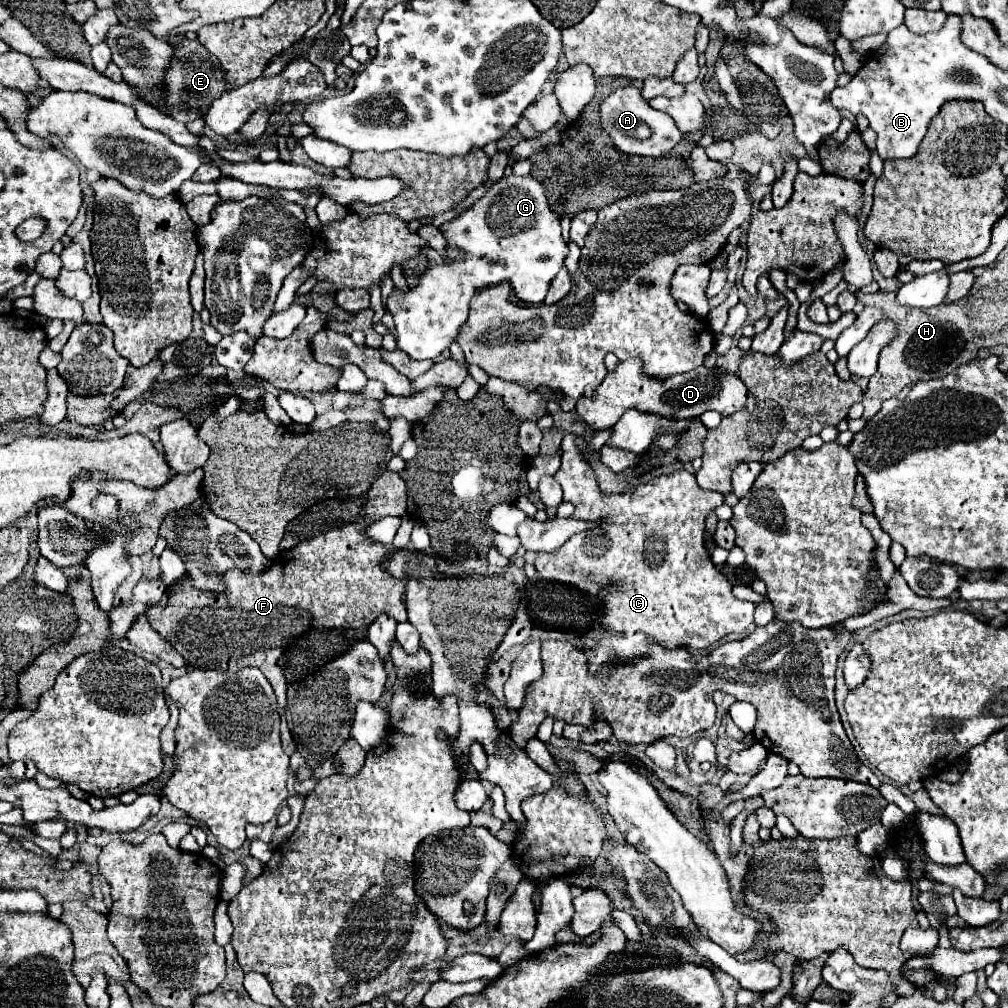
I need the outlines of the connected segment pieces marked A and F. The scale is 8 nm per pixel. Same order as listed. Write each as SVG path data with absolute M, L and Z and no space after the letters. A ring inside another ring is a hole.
M624 86L614 90L610 96L604 98L600 104L600 120L606 134L614 140L614 146L626 154L638 154L638 156L664 156L670 152L682 138L680 130L676 128L674 120L654 110L644 98L640 88L636 86Z
M386 470L378 476L378 480L372 484L368 492L368 504L370 504L370 520L360 520L356 524L346 524L336 530L328 530L308 542L302 542L294 546L292 550L280 552L266 570L258 576L250 576L250 572L242 570L228 570L220 576L220 582L226 586L226 592L210 592L210 590L198 590L192 586L190 576L184 576L178 580L178 584L172 584L166 588L166 594L162 600L148 608L146 616L156 632L164 636L184 658L190 666L198 668L214 668L214 670L230 670L234 666L256 666L264 672L264 676L270 680L274 692L278 694L278 712L284 718L284 706L286 706L286 678L282 668L278 666L278 660L282 658L282 652L286 650L286 644L294 640L294 636L302 636L302 632L308 632L312 628L360 628L370 626L376 616L382 612L394 616L398 622L404 620L404 586L388 576L388 572L382 570L380 562L386 554L390 554L392 548L386 550L386 544L370 542L370 538L364 534L364 528L368 522L378 520L382 516L402 516L406 514L406 486L404 480Z

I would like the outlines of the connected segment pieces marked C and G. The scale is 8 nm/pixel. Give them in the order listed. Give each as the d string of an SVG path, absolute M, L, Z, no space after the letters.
M576 434L564 436L560 446L562 466L554 474L554 480L564 490L564 502L570 502L574 506L570 518L594 522L598 526L574 534L556 552L538 552L534 566L540 578L572 584L602 602L602 620L584 632L584 650L590 668L596 672L606 662L620 658L624 660L624 656L626 660L632 656L636 658L638 654L648 652L650 642L666 644L666 648L690 646L702 650L726 634L744 632L754 622L752 614L756 606L732 596L730 582L720 570L716 570L704 546L706 516L724 504L724 494L700 488L696 476L684 468L672 474L662 474L622 494L604 494L588 460L584 458L584 452L576 446L576 438Z
M514 174L504 176L486 192L486 196L482 196L474 206L462 212L456 220L442 224L440 232L444 234L448 246L460 248L464 252L464 258L443 264L428 261L428 268L420 274L418 284L414 288L408 288L404 292L394 286L386 302L386 308L392 312L396 322L398 348L406 352L412 360L426 360L426 358L434 360L456 340L458 328L468 320L470 298L480 288L508 282L512 292L520 300L530 304L540 304L548 292L550 280L558 274L558 270L564 266L564 258L568 256L568 244L562 238L560 216L550 208L546 188L542 188L542 184L538 184L538 180L534 180L532 176L524 176L524 178Z

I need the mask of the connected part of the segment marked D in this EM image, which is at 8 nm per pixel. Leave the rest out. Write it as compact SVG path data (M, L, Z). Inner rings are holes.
M630 358L618 362L616 370L606 374L604 382L596 388L596 392L590 398L578 400L576 412L578 418L590 424L594 430L604 430L612 428L628 408L654 412L672 420L698 418L706 410L716 410L722 416L730 416L746 404L746 394L748 394L746 384L734 372L718 370L718 366L706 368L702 364L686 374L676 374L666 380L654 380L652 376L646 376L646 372L642 372L642 360Z

